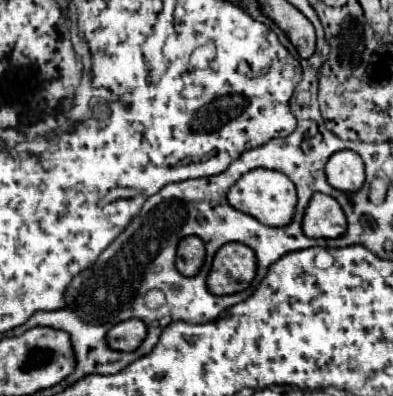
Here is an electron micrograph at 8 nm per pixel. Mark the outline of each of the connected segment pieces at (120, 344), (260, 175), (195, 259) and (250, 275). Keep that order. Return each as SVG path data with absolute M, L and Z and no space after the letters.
M126 320L108 332L108 346L122 352L136 350L148 334L148 326L142 320Z
M256 168L248 174L244 174L228 192L228 202L256 218L260 224L264 226L274 226L274 228L280 228L280 226L288 226L294 218L294 212L296 212L296 186L294 182L282 174L282 172L276 172L276 170L264 170L264 168Z
M188 236L178 246L176 268L182 276L196 276L204 264L206 248L198 236Z
M240 242L224 244L212 262L208 276L208 290L216 296L236 294L250 286L256 276L256 254L250 246Z

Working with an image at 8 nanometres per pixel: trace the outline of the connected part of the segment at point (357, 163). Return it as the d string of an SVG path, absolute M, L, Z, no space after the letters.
M340 150L326 162L328 184L342 192L356 192L364 184L364 162L352 150Z

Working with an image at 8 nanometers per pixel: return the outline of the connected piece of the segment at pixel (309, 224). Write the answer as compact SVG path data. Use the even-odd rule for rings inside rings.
M314 194L304 214L302 228L310 238L340 238L346 232L342 206L328 194Z

